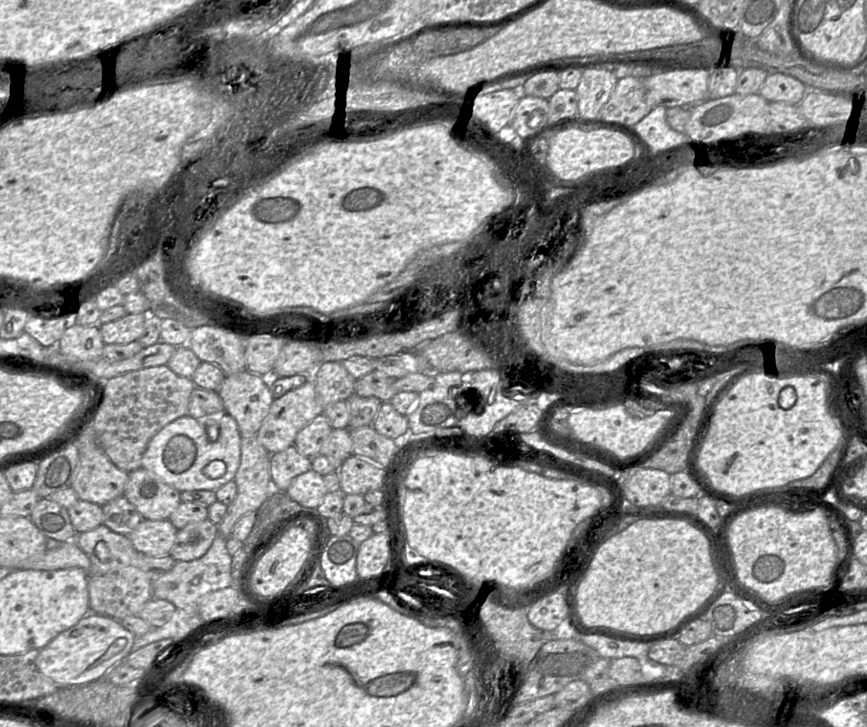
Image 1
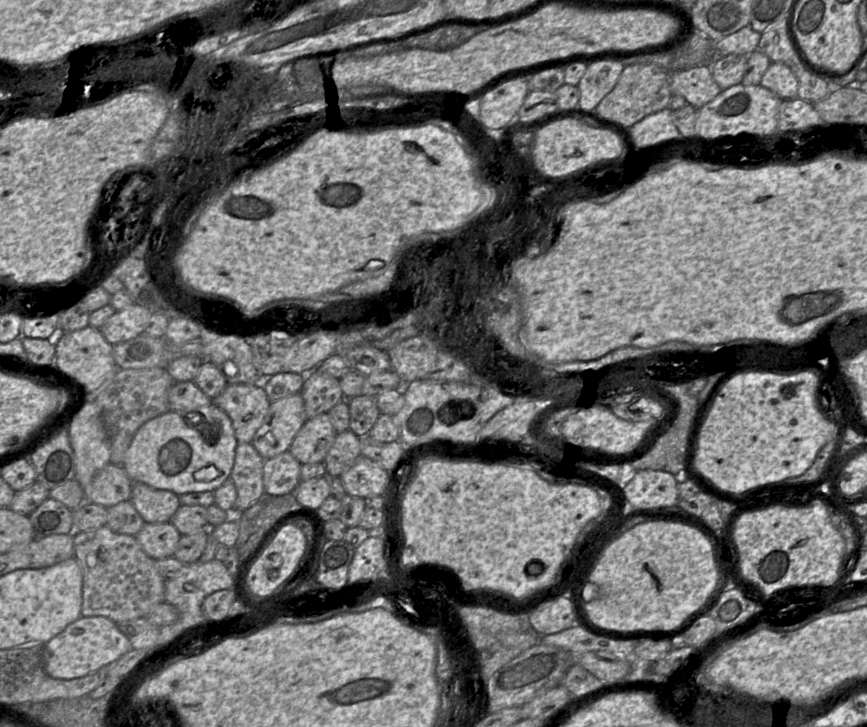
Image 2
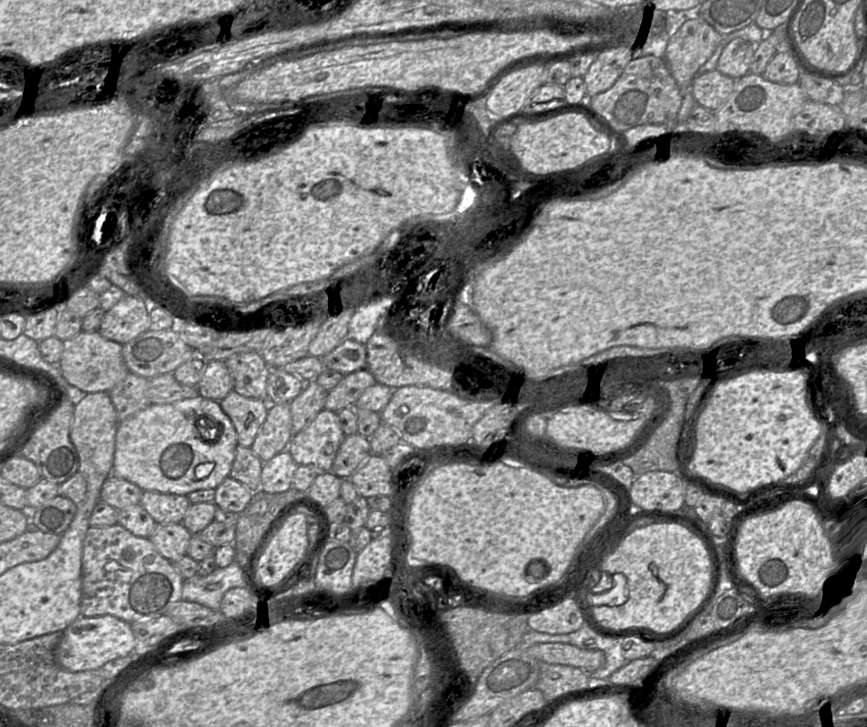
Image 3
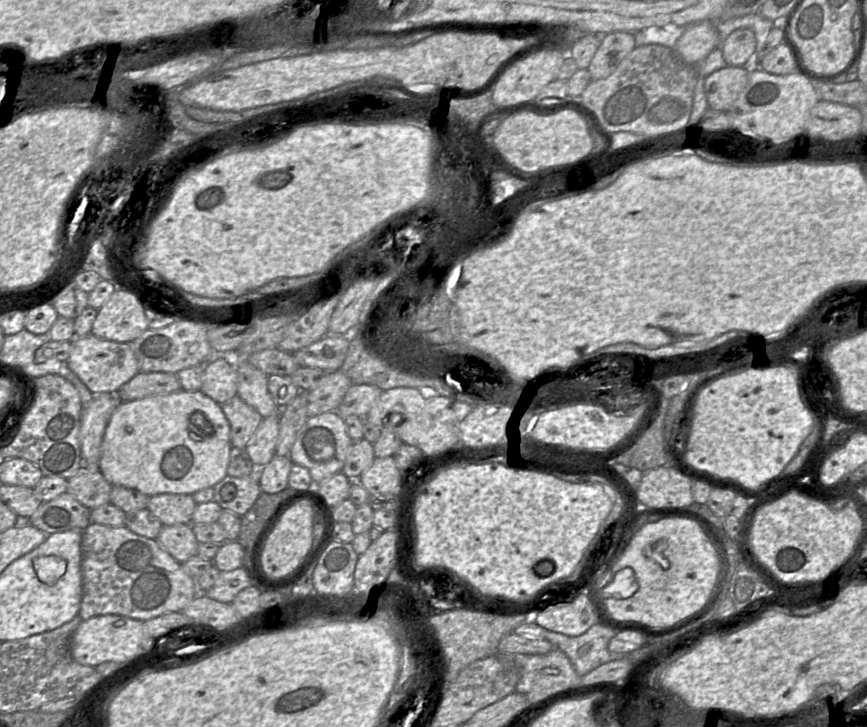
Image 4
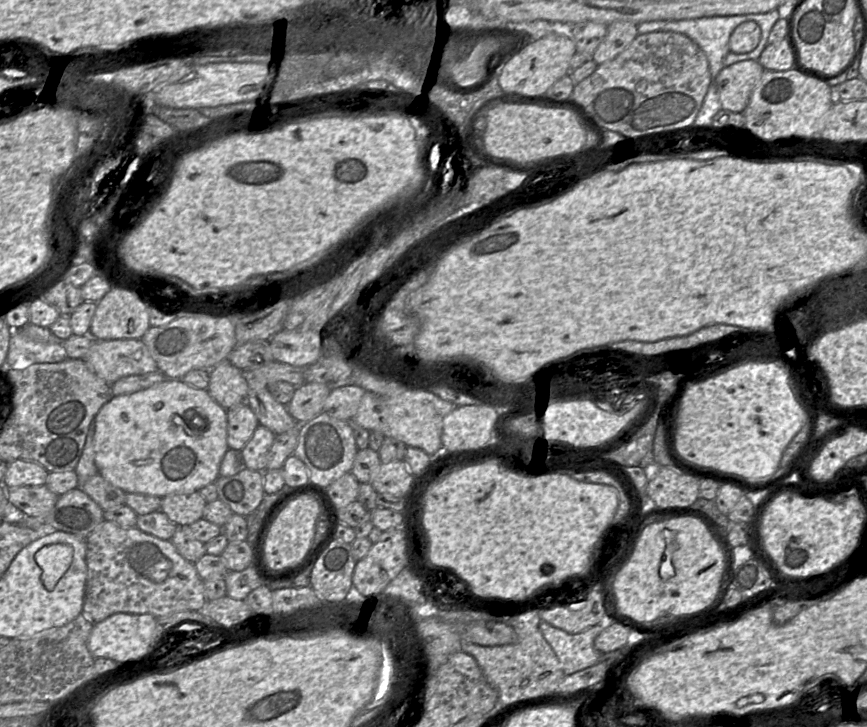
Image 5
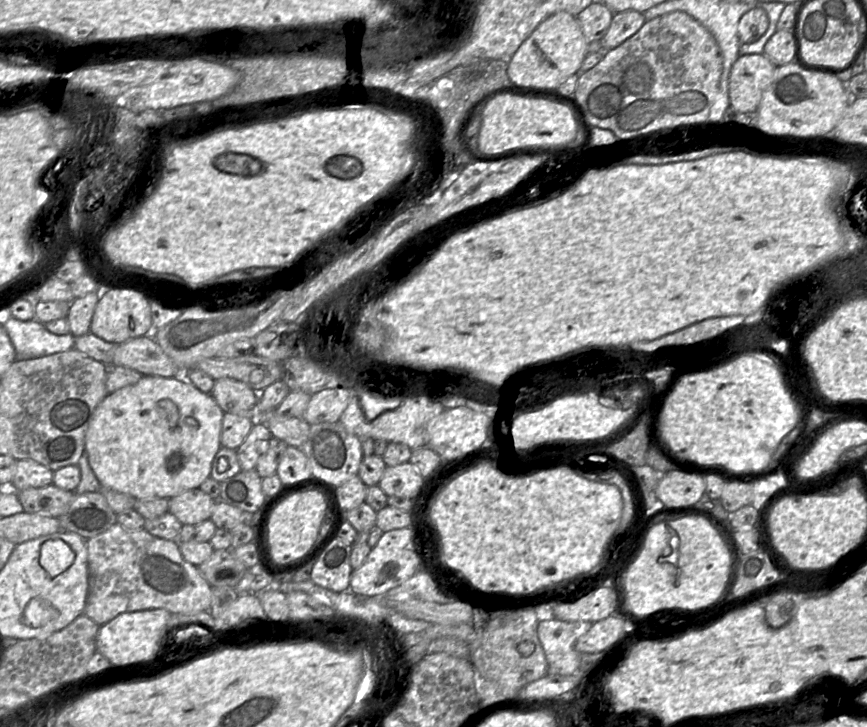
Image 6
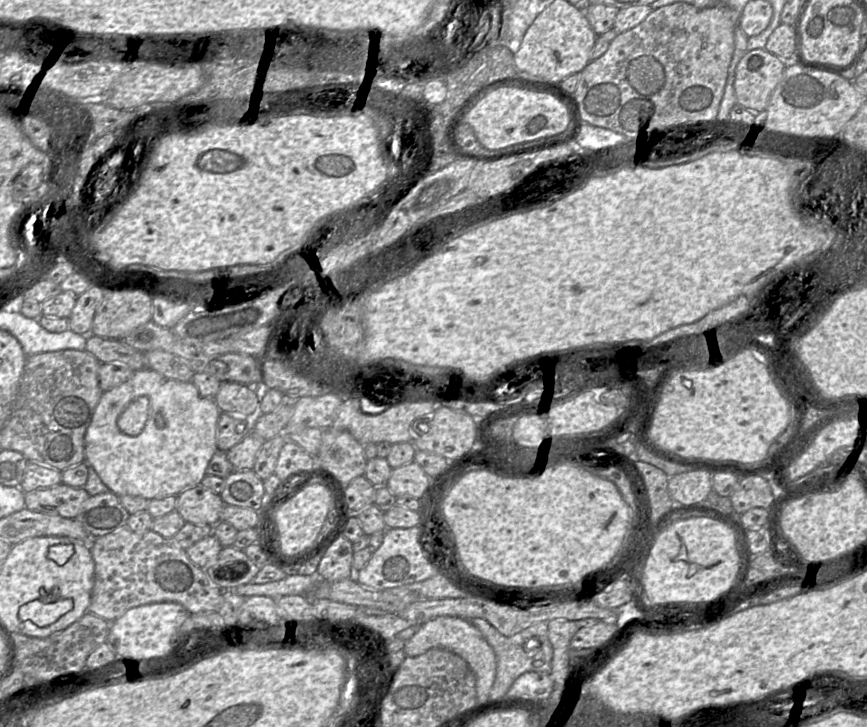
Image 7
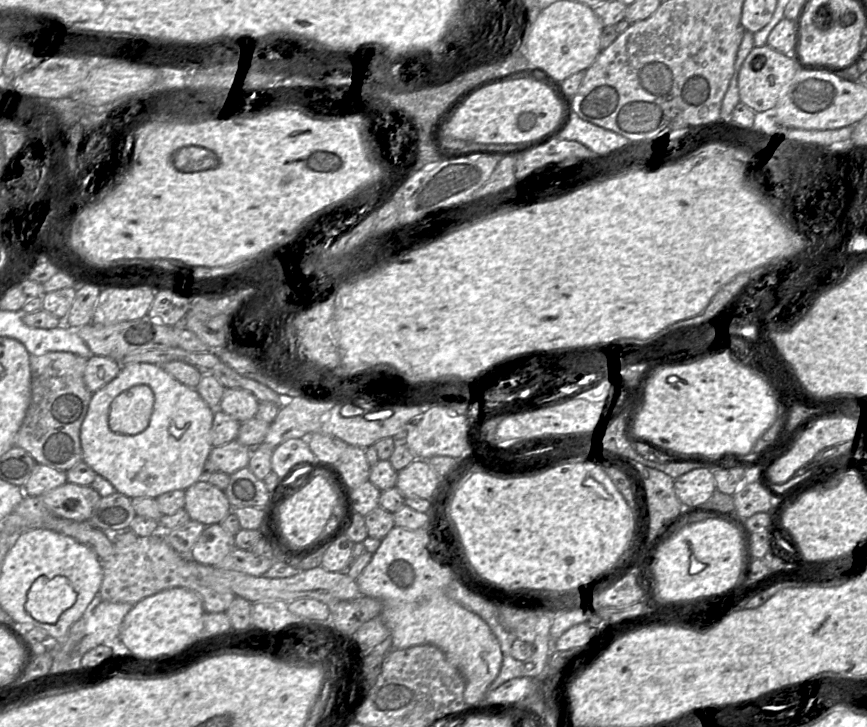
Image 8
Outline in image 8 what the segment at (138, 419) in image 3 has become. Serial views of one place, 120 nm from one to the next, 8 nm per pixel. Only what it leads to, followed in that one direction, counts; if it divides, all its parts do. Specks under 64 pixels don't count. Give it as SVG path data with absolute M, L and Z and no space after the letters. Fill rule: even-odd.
M151 363L123 364L120 372L110 382L92 393L86 416L80 427L82 461L96 474L107 479L117 490L128 498L157 498L173 490L186 490L203 477L203 467L211 449L211 427L214 409L209 407L195 388L180 383L167 373L162 365ZM148 385L154 393L154 406L148 427L136 435L113 432L108 425L110 404L115 397L132 386Z

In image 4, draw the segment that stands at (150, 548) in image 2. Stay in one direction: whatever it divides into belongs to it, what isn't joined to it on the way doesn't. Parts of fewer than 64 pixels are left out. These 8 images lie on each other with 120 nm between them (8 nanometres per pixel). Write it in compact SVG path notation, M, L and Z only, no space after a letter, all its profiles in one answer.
M191 524L163 526L157 541L159 545L179 563L185 563L197 555L198 541Z

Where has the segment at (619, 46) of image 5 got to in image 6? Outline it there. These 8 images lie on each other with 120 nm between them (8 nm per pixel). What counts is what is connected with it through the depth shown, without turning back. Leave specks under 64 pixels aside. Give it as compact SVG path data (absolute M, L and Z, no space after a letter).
M636 10L614 13L606 34L600 39L605 50L611 50L630 38L645 24L644 14Z

